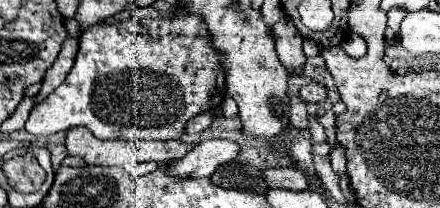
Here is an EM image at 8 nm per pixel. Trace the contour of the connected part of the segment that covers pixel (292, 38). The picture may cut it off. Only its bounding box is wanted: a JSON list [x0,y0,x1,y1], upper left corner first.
[272,17,306,73]

